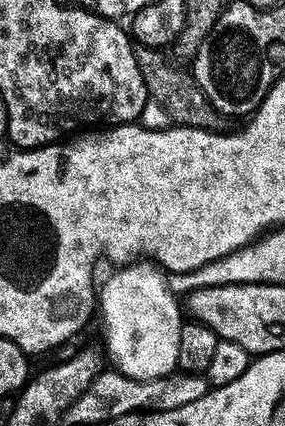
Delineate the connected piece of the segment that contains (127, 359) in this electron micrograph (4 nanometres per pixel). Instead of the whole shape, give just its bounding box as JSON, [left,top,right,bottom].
[99,262,185,380]

